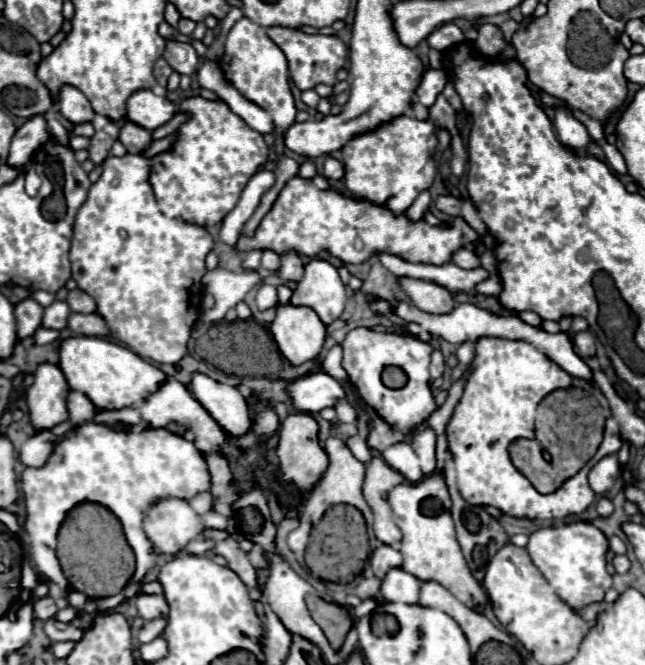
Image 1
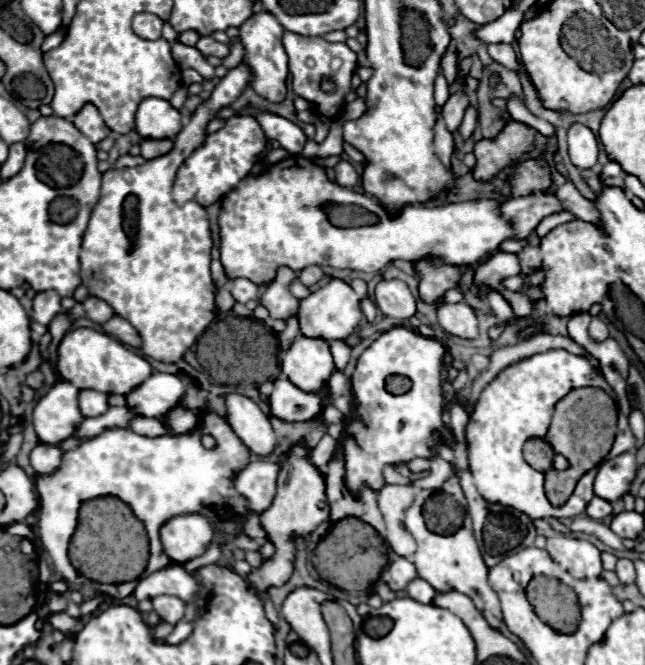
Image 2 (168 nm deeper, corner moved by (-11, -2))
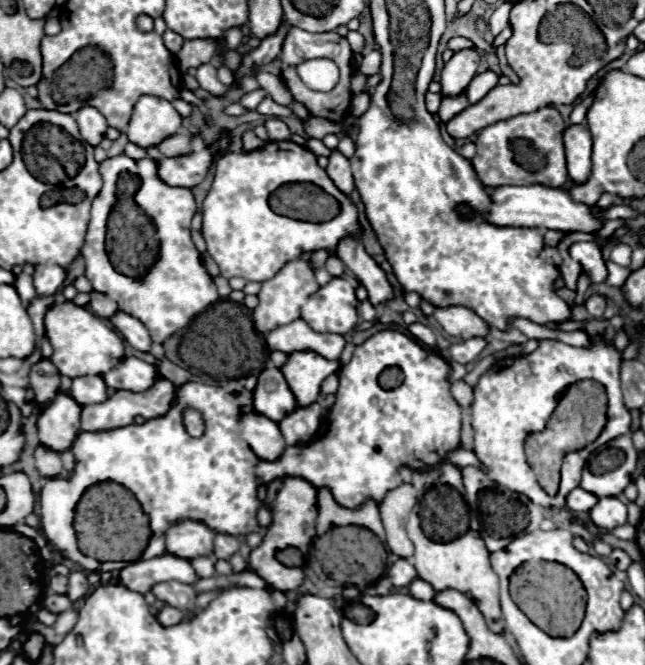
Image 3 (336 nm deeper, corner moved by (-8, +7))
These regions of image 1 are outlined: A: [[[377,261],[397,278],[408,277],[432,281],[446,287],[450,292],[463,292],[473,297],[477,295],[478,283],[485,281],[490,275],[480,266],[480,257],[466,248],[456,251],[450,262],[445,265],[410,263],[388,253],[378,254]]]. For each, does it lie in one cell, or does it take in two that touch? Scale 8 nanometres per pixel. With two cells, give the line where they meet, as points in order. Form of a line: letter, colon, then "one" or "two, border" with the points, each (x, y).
A: two, border (450, 262), (452, 261), (466, 269), (480, 266)

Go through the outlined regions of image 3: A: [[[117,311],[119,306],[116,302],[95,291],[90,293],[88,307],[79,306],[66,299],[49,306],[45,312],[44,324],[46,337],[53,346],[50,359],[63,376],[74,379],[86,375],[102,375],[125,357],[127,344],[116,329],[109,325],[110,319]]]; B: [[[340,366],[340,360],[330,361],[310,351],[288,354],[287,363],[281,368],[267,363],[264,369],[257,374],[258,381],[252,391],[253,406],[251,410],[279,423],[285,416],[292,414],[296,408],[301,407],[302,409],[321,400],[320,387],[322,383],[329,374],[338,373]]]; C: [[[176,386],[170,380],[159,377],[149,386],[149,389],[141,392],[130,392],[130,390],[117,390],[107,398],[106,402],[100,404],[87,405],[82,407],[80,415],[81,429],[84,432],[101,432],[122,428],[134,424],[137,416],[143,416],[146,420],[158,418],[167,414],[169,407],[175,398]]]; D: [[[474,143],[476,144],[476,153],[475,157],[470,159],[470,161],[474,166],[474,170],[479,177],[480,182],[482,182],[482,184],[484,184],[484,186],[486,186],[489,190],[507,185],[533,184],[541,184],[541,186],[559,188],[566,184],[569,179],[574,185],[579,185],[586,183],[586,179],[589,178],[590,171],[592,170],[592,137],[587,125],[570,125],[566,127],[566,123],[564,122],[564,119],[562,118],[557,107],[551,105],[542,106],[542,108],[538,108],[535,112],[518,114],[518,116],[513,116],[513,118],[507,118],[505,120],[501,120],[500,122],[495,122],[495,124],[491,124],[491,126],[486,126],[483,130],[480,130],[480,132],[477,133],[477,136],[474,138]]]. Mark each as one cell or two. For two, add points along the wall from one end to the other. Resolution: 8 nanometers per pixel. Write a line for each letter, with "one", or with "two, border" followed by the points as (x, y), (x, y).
A: two, border (88, 307), (92, 313), (108, 322)
B: two, border (280, 368), (280, 372), (298, 406)
C: one
D: two, border (566, 127), (562, 133), (562, 139), (566, 171), (570, 178)

